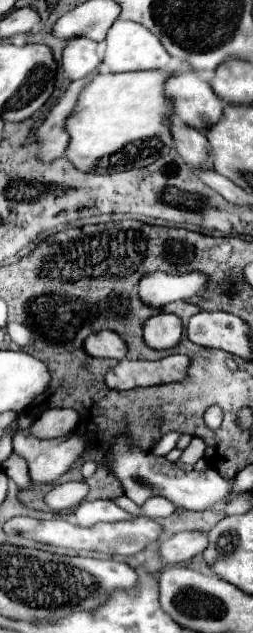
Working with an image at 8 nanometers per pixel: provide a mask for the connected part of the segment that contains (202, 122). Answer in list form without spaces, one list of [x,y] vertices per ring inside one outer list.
[[[175,71],[165,83],[165,95],[173,101],[173,115],[201,133],[211,129],[223,115],[223,103],[209,83],[195,71]]]

